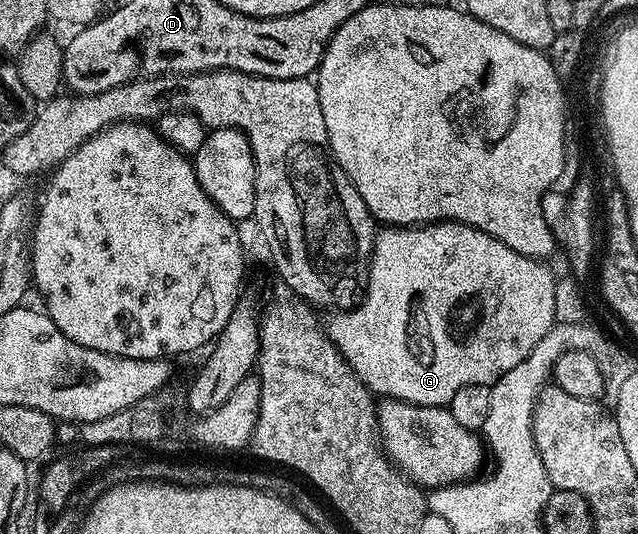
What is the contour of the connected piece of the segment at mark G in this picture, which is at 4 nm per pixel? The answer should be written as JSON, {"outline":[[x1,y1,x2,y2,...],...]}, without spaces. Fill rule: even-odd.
{"outline":[[426,223,419,227,391,227,382,226,376,232,373,240,373,255,369,259,369,280,365,283,365,294,360,303,351,311,343,311,334,314,333,320,330,321,329,327,327,323,327,334,329,340,337,346,337,351,345,358,345,363,351,365,351,369,363,381,363,385,368,387,374,396,384,397,385,399,398,399,404,403,417,405,419,407,448,407,451,397,455,397,455,393,459,393,459,389,467,389,467,385,483,385,484,387,492,387,495,381,499,381,499,377,503,377,503,373,507,373,507,369,515,369,515,365,519,365,519,361,523,361,531,353,531,349,535,349,535,345,539,345,539,341,543,341,543,337,547,337,547,333,555,325,555,291,557,279,555,275,545,268,546,264,539,259,531,257,523,257,523,253,515,253,515,249,511,249,507,245,503,245,503,241,499,241,495,237,491,237,487,233,483,233,474,227,468,227,466,223]]}

